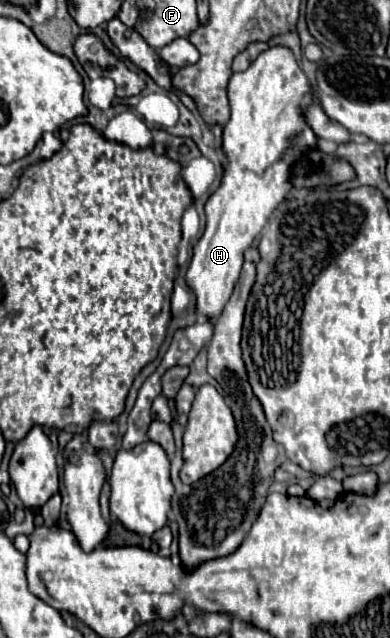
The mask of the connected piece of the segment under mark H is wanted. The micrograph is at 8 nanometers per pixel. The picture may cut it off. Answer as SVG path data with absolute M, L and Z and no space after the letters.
M275 45L263 51L245 71L233 73L229 81L229 107L231 119L223 129L223 151L227 155L227 169L219 189L205 203L205 231L193 249L193 259L187 271L187 285L195 291L197 309L215 321L227 303L235 281L243 267L243 251L263 231L275 207L291 191L291 169L309 149L319 149L313 129L305 121L305 113L313 103L309 77L297 65L293 51L285 45Z

